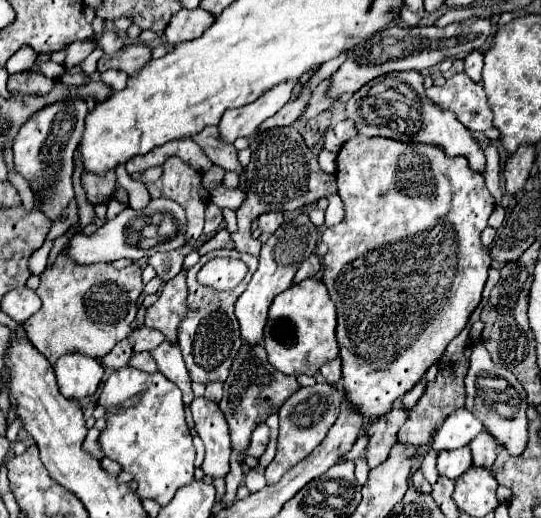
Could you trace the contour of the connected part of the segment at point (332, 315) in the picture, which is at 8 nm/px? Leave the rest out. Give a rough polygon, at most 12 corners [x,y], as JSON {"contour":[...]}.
{"contour":[[321,280],[281,292],[265,350],[289,376],[339,356],[337,310]]}

